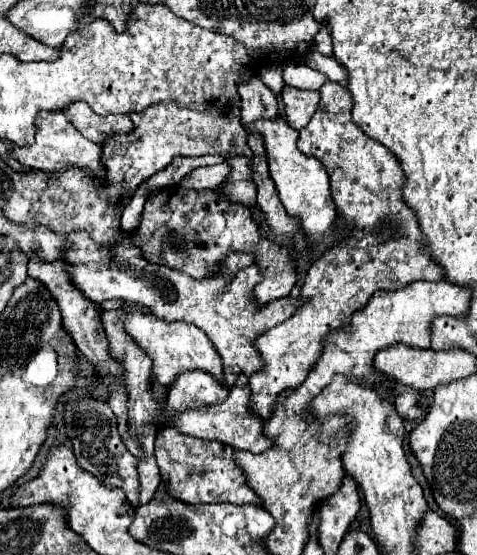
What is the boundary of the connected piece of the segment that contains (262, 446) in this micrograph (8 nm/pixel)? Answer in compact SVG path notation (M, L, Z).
M239 374L237 382L229 390L227 398L223 402L219 402L217 406L193 406L193 408L187 408L183 412L179 412L179 414L169 416L165 412L165 408L167 408L165 400L161 400L157 426L159 428L175 428L181 434L187 434L187 436L193 436L193 438L201 438L201 440L217 440L221 444L229 444L229 446L239 448L239 450L249 450L253 454L265 452L271 446L271 440L265 438L263 432L261 432L263 420L257 418L255 414L251 414L251 410L247 408L245 394L251 394L249 382L247 382L245 374Z

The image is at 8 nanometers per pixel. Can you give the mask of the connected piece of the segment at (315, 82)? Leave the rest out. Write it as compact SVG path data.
M285 64L283 66L283 80L289 86L305 88L305 90L319 90L325 84L325 76L305 64Z

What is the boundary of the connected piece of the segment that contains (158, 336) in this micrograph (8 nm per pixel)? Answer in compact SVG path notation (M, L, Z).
M127 304L121 306L121 310L125 310L125 332L131 340L135 340L145 352L147 356L153 360L153 368L151 368L151 376L155 380L159 380L163 386L173 384L173 380L177 378L179 372L183 370L209 370L209 374L213 374L221 384L223 382L223 362L221 356L217 354L215 346L211 344L211 340L193 324L189 322L163 322L159 318L155 318L153 314L143 314L141 310L129 308Z

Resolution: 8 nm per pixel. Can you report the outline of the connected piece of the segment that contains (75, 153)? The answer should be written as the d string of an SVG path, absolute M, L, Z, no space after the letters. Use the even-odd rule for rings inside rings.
M43 112L43 114L37 116L35 126L37 126L35 144L31 144L31 146L11 146L13 148L11 156L17 158L23 166L33 168L33 170L41 170L41 172L47 172L47 174L61 174L69 166L79 166L95 178L105 176L105 166L101 164L101 146L87 140L85 136L81 136L81 132L77 132L77 128L71 126L67 114L63 114L63 112Z

